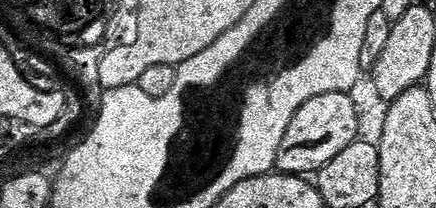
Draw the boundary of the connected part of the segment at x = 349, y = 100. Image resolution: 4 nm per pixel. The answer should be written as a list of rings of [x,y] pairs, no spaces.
[[[327,92],[327,96],[315,96],[315,100],[307,100],[295,116],[291,116],[291,124],[283,136],[283,144],[279,144],[279,156],[276,169],[283,174],[312,175],[325,167],[347,144],[358,141],[361,130],[361,114],[357,111],[354,95],[343,92]]]

